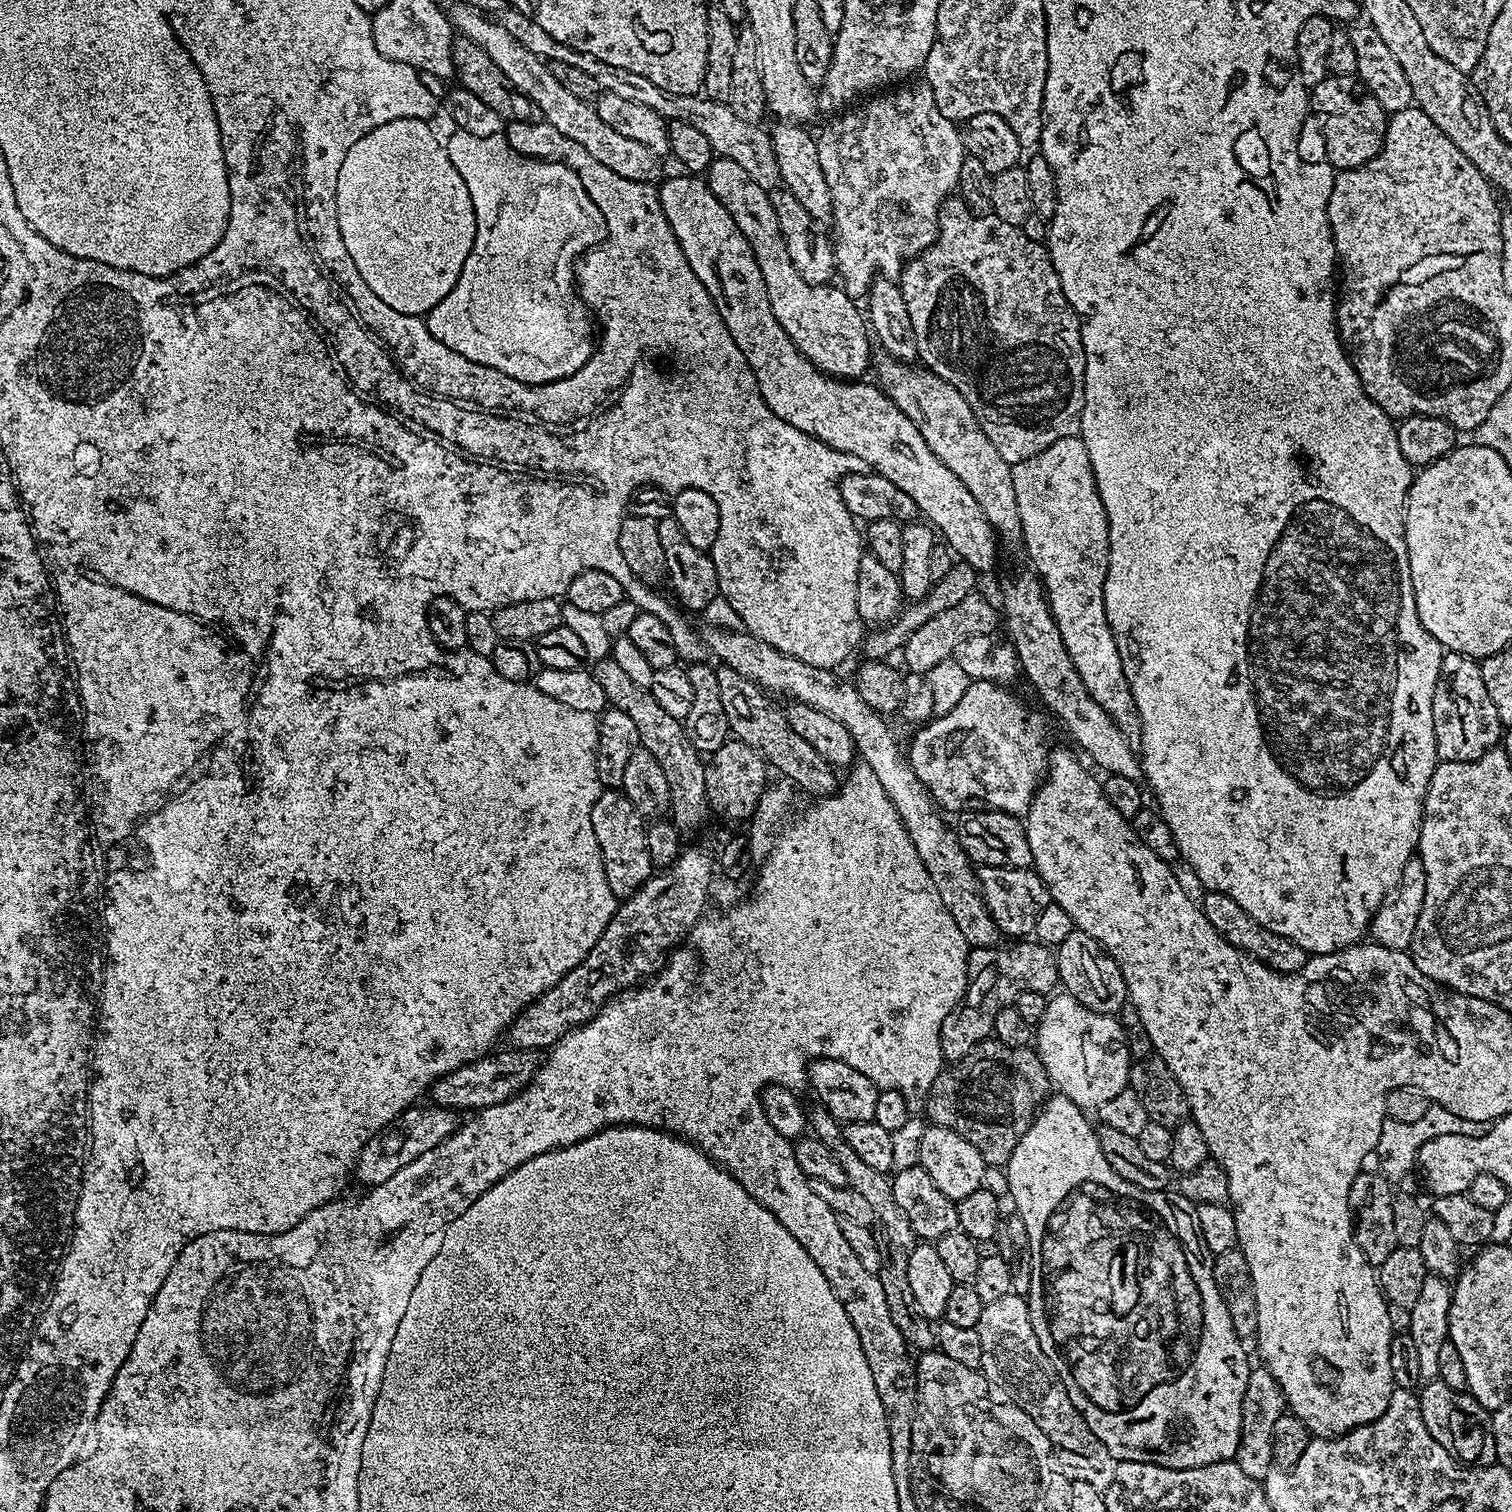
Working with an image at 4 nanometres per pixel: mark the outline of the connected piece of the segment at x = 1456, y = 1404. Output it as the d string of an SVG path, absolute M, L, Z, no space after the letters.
M1437 1378L1427 1381L1418 1395L1422 1422L1426 1422L1426 1430L1430 1430L1430 1438L1434 1438L1438 1446L1445 1448L1465 1466L1485 1468L1488 1464L1497 1463L1492 1417L1489 1409L1483 1408L1471 1392L1454 1390L1445 1380Z

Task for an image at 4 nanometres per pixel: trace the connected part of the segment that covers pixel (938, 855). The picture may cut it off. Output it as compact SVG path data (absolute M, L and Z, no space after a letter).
M710 626L707 627L706 632L703 631L702 637L703 642L706 645L709 653L715 658L715 656L720 659L720 662L727 668L734 669L738 671L738 674L742 674L743 677L748 680L752 680L755 684L759 685L761 689L770 691L774 690L776 692L784 692L792 697L790 697L795 703L805 704L806 706L814 706L815 708L820 708L826 714L830 714L830 718L834 718L834 722L842 722L842 726L846 726L846 730L850 734L850 738L854 742L854 746L856 747L856 751L858 753L859 759L863 761L863 763L868 764L870 766L870 770L874 770L874 774L878 774L878 782L882 782L882 786L886 790L886 794L890 798L890 802L894 802L894 806L898 810L898 814L900 815L900 821L904 824L904 829L908 831L910 834L910 838L914 842L914 846L918 850L918 854L922 858L922 862L926 866L926 870L930 870L930 878L934 878L934 886L938 886L938 894L942 894L942 902L946 906L946 910L950 910L950 914L954 918L954 922L958 922L958 930L962 930L962 938L966 938L966 942L972 948L991 948L993 946L999 945L1002 940L1002 933L998 925L994 922L994 918L991 914L988 913L988 907L984 904L984 898L982 895L982 889L978 883L978 872L974 867L971 860L969 860L966 853L962 850L962 846L958 842L958 838L956 837L955 831L950 827L949 821L948 824L943 820L942 817L939 816L941 813L938 811L938 805L935 800L932 799L932 795L928 792L927 788L925 788L924 783L917 778L914 774L914 770L912 769L911 764L908 763L907 755L902 753L902 746L900 748L899 744L896 742L895 736L892 734L892 728L887 724L885 717L881 715L881 713L876 712L870 706L866 706L866 702L862 702L862 694L858 694L856 690L855 683L849 682L848 684L844 680L839 680L838 677L835 676L834 673L831 672L831 667L821 666L819 663L811 664L810 662L806 662L802 659L790 658L789 655L782 654L781 651L774 650L772 646L770 646L766 642L762 642L754 635L750 635L748 632L743 630L728 630L721 627Z

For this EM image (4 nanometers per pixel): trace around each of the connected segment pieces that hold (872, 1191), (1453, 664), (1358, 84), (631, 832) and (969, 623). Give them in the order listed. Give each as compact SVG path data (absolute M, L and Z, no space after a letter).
M816 1106L816 1109L807 1113L807 1123L810 1125L811 1135L824 1144L826 1150L837 1160L838 1165L845 1174L847 1187L858 1190L859 1196L870 1205L874 1227L872 1237L876 1239L876 1246L882 1257L880 1271L878 1273L882 1282L882 1290L886 1294L886 1306L890 1309L890 1318L894 1318L894 1326L902 1334L904 1343L916 1350L928 1350L935 1345L936 1334L933 1325L921 1316L920 1311L914 1304L914 1296L910 1294L909 1283L906 1282L906 1261L909 1253L918 1243L918 1238L910 1226L910 1222L898 1204L894 1202L891 1179L885 1173L874 1170L846 1146L846 1138L842 1135L841 1121L830 1115L823 1106Z
M1445 651L1438 682L1434 686L1434 738L1437 761L1470 762L1482 758L1502 740L1502 725L1498 718L1498 706L1490 699L1486 682L1482 682L1482 670L1473 657Z
M1329 74L1310 90L1310 108L1314 120L1316 116L1320 123L1320 136L1324 139L1323 155L1333 169L1357 168L1370 162L1370 158L1382 150L1388 116L1378 98L1374 98L1374 94L1370 94L1370 90L1356 76Z
M604 790L597 796L592 807L592 833L596 835L596 844L600 847L600 861L604 864L606 882L613 896L627 898L648 881L654 869L650 854L646 850L646 828L642 818L636 813L636 807L624 797L623 791L615 791Z
M979 591L966 594L966 598L962 598L962 602L950 606L950 610L942 610L942 614L938 614L934 618L930 618L930 622L925 622L922 626L918 626L918 630L914 630L914 634L910 634L910 638L905 642L902 649L902 657L904 656L903 667L908 672L921 672L927 674L930 670L934 670L934 666L938 666L938 662L949 659L955 653L957 644L962 640L968 640L972 636L990 636L997 630L1001 623L1002 616L996 608L987 600L986 597L980 596Z

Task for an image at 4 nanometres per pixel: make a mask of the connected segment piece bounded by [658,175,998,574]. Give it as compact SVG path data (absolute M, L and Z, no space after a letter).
M676 176L668 181L665 179L659 185L661 186L658 189L659 211L668 220L669 229L675 234L678 247L683 250L688 265L692 267L698 279L709 286L715 285L715 280L720 283L720 288L711 289L712 301L715 302L722 322L734 338L738 350L742 350L758 382L758 390L766 406L770 406L770 410L774 410L774 414L778 414L782 422L790 422L790 426L826 442L826 446L858 458L865 469L894 482L898 490L902 490L907 497L913 499L917 513L932 525L943 543L945 540L957 552L955 555L959 559L966 561L977 573L984 574L990 571L996 564L998 540L990 522L986 522L986 514L982 514L982 508L978 506L978 502L974 502L970 490L962 486L962 482L954 475L954 470L949 470L947 466L942 466L942 462L938 462L938 458L926 446L922 434L918 434L914 422L910 422L906 414L902 414L902 410L894 406L892 399L879 386L872 382L867 384L867 379L864 378L827 376L821 368L813 366L797 350L786 330L782 330L778 318L774 318L774 310L770 308L770 302L766 298L762 270L758 270L758 262L754 258L752 247L738 230L734 218L730 218L728 211L718 202L718 198L708 189L703 179L692 178L688 184L689 177L684 176Z

